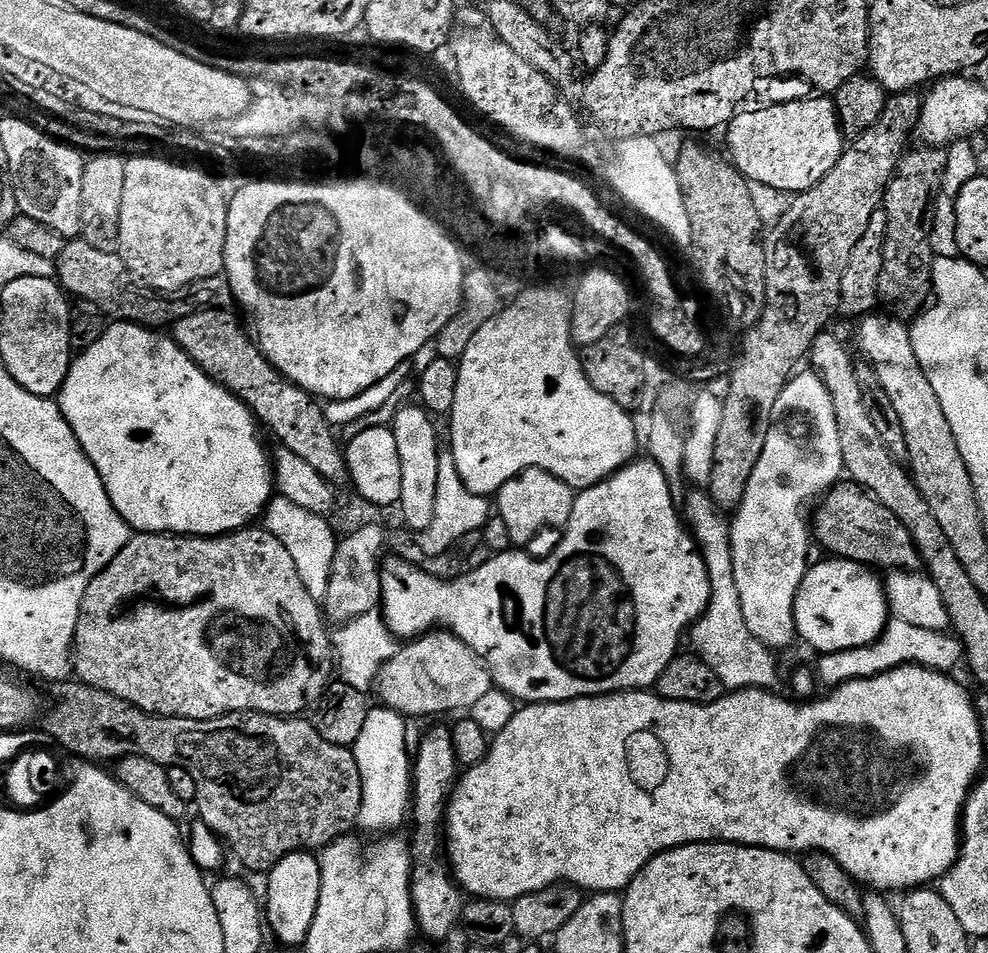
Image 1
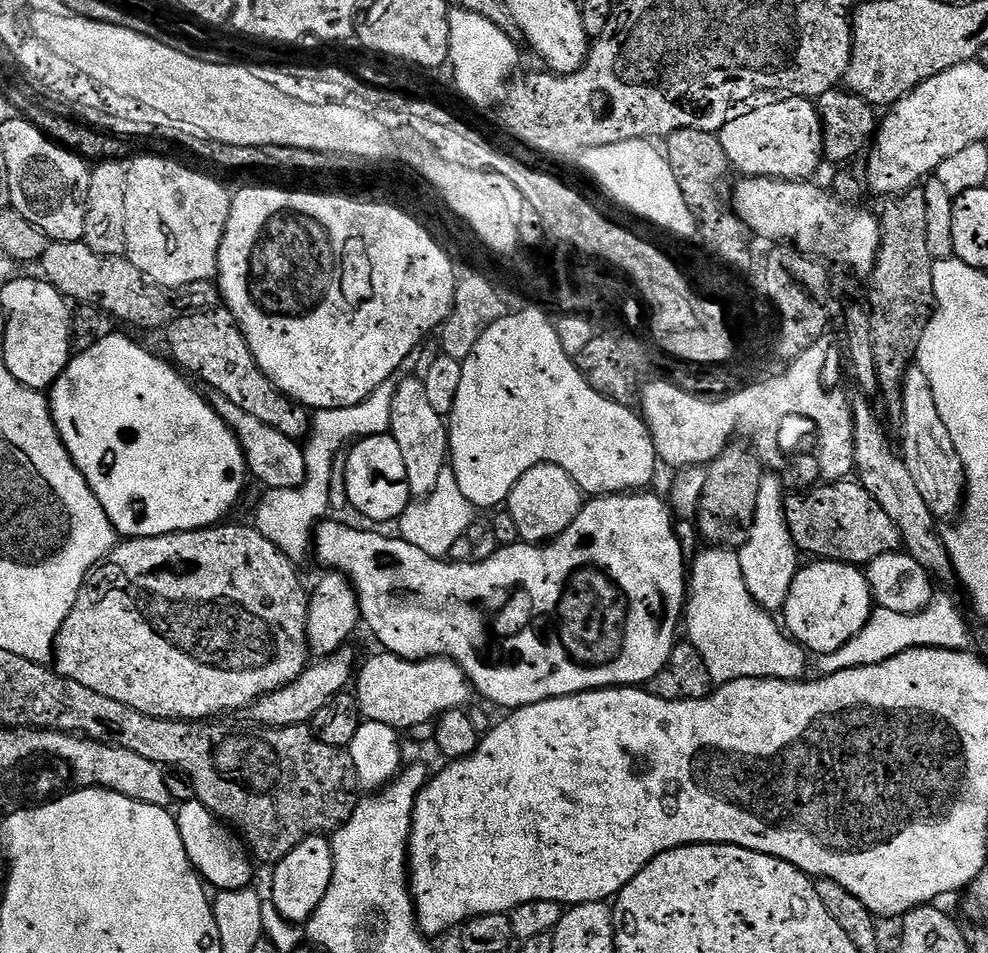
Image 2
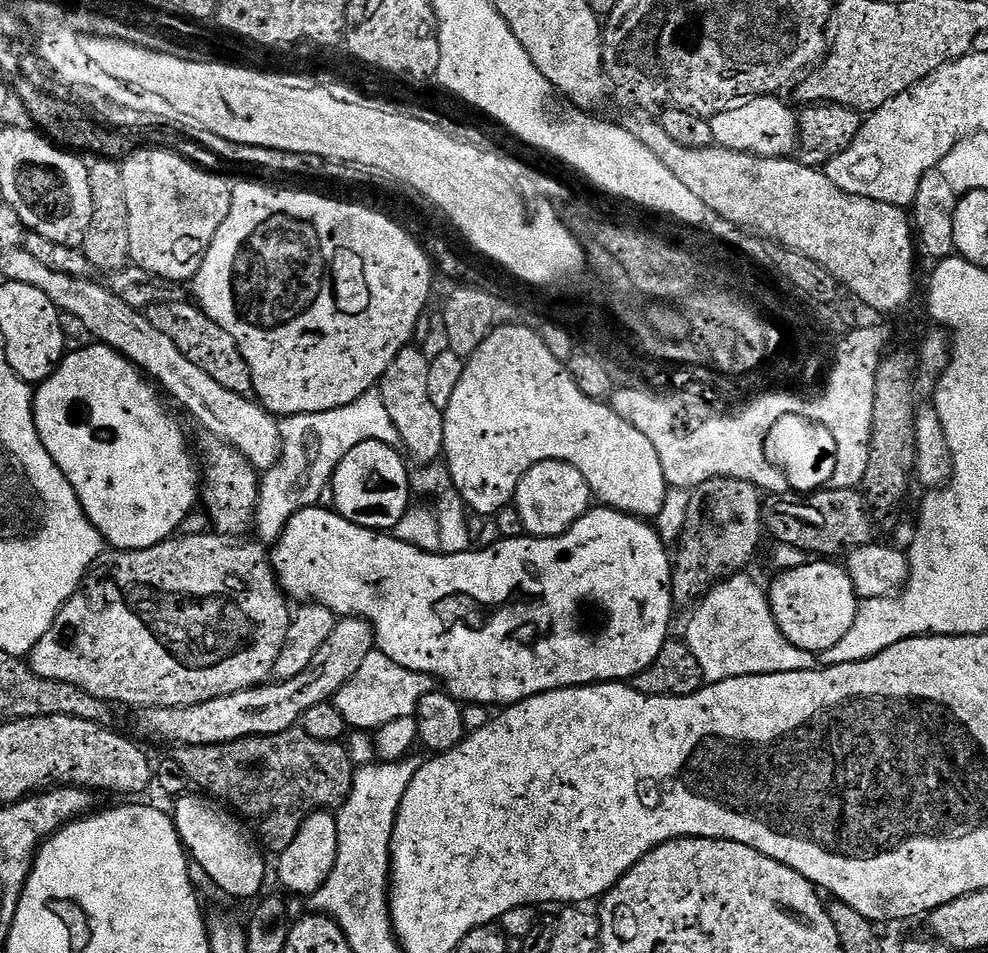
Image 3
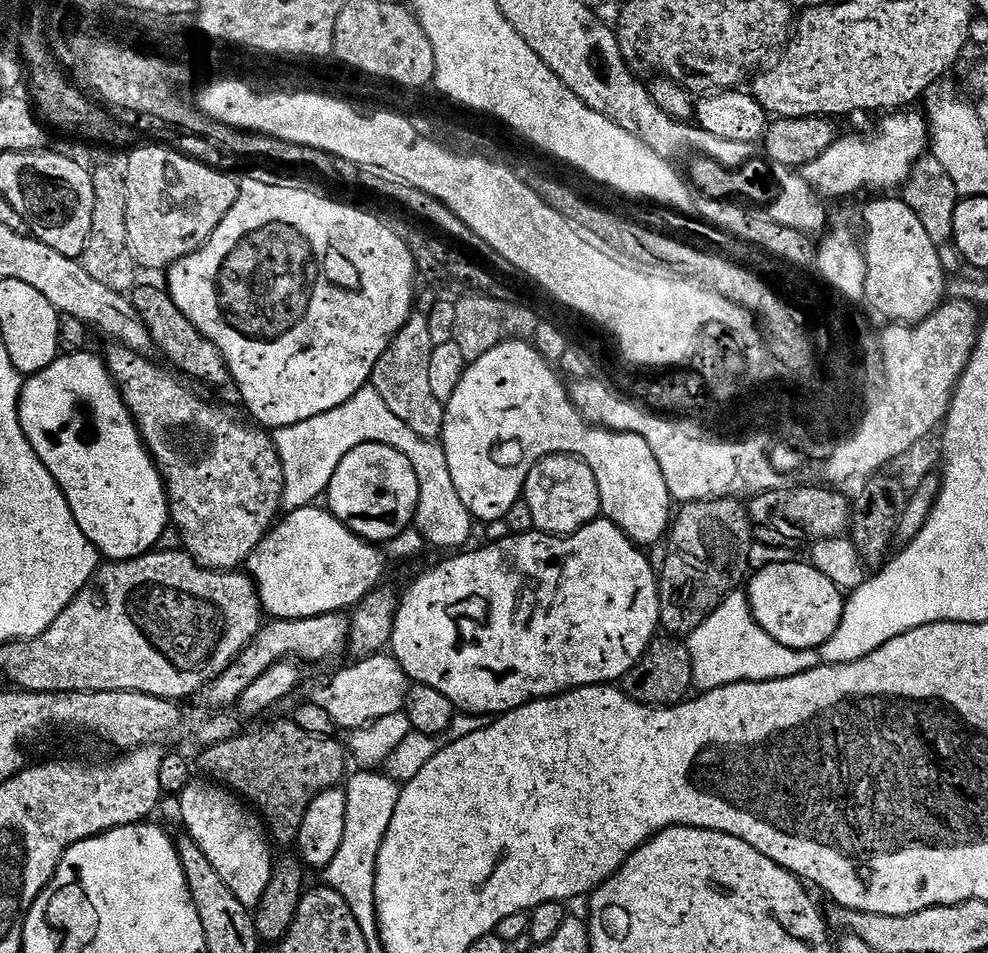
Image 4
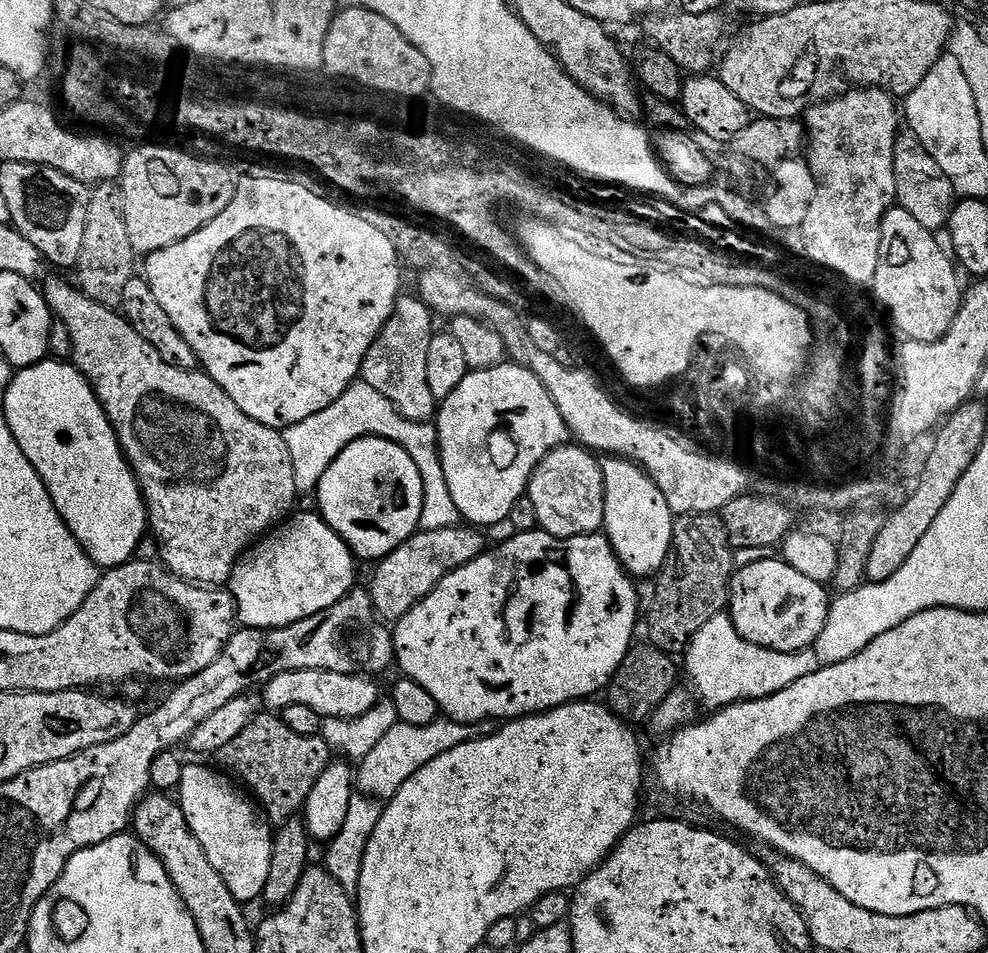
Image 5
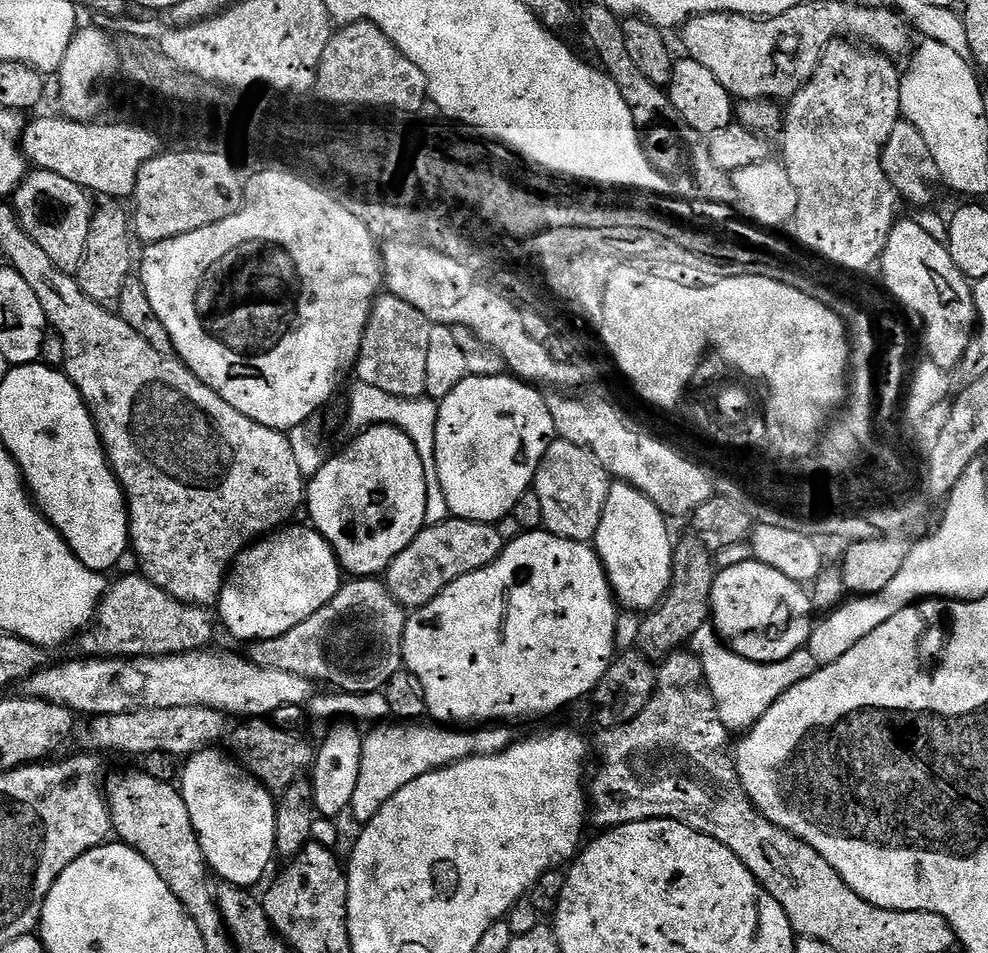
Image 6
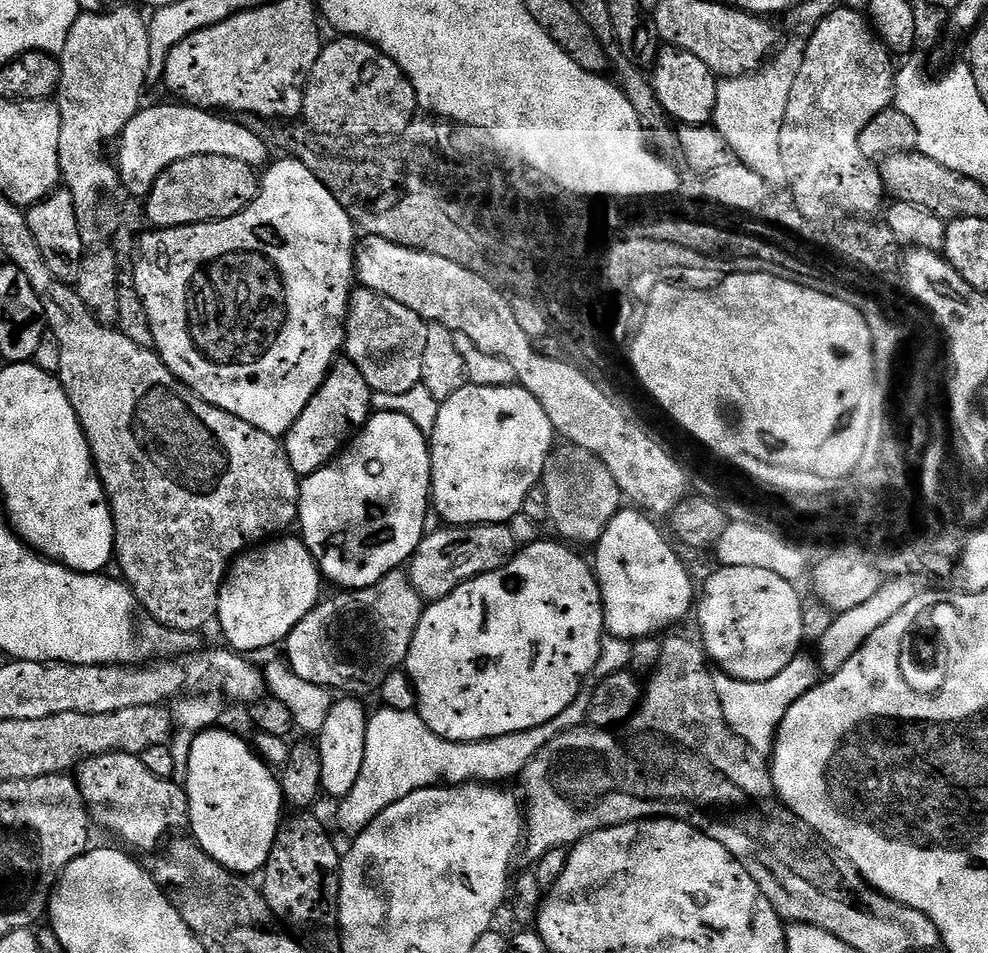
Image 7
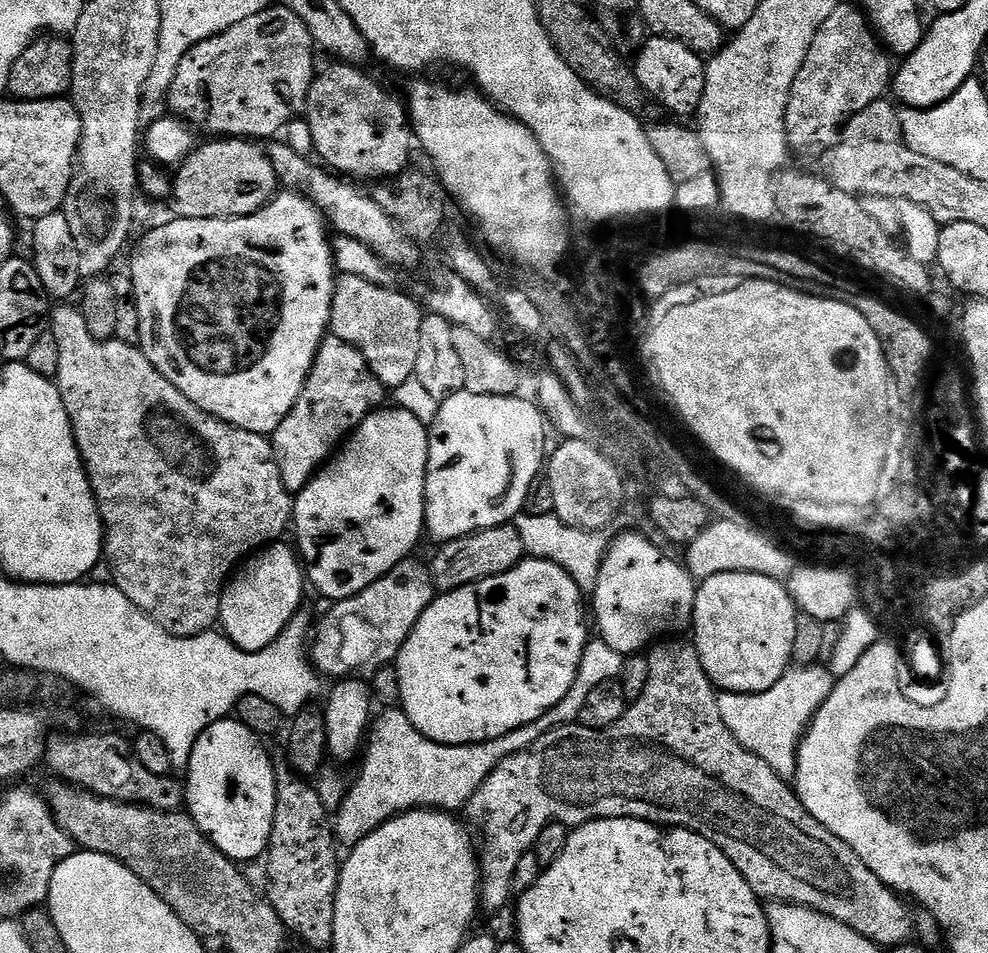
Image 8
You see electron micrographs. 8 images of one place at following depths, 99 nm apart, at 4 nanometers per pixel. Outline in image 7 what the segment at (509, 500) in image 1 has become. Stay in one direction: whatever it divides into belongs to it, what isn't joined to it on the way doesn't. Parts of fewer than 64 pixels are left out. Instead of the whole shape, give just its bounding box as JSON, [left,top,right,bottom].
[542,447,621,546]

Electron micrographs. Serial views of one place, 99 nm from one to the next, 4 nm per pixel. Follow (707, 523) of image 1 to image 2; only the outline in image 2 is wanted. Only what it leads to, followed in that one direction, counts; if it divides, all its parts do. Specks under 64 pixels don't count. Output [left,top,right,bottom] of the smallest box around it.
[686,546,810,686]

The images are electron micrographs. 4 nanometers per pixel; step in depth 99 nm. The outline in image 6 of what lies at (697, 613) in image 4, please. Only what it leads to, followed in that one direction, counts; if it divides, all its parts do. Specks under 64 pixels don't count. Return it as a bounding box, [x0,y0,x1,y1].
[636,534,718,662]

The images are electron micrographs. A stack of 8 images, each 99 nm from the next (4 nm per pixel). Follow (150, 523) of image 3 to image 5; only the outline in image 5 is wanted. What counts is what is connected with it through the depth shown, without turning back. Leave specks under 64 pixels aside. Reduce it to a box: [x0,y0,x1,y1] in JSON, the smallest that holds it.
[6,358,149,568]

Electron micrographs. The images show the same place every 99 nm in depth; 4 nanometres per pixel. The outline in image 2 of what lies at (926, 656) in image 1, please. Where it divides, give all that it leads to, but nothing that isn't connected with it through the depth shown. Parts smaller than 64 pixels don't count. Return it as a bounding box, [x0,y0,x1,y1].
[814,595,969,676]

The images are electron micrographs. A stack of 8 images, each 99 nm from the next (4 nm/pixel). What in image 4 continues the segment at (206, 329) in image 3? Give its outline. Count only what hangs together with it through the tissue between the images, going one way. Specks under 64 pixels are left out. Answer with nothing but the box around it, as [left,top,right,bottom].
[130,283,230,388]

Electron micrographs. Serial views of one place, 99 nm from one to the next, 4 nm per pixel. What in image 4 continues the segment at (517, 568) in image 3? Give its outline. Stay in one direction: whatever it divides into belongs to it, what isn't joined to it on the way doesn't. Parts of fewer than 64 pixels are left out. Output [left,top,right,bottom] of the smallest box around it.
[246,506,660,718]

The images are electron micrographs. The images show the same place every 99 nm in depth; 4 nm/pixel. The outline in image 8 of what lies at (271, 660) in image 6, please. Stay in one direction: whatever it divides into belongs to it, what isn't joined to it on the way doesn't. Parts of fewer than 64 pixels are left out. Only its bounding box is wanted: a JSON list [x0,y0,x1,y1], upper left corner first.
[310,558,438,678]

